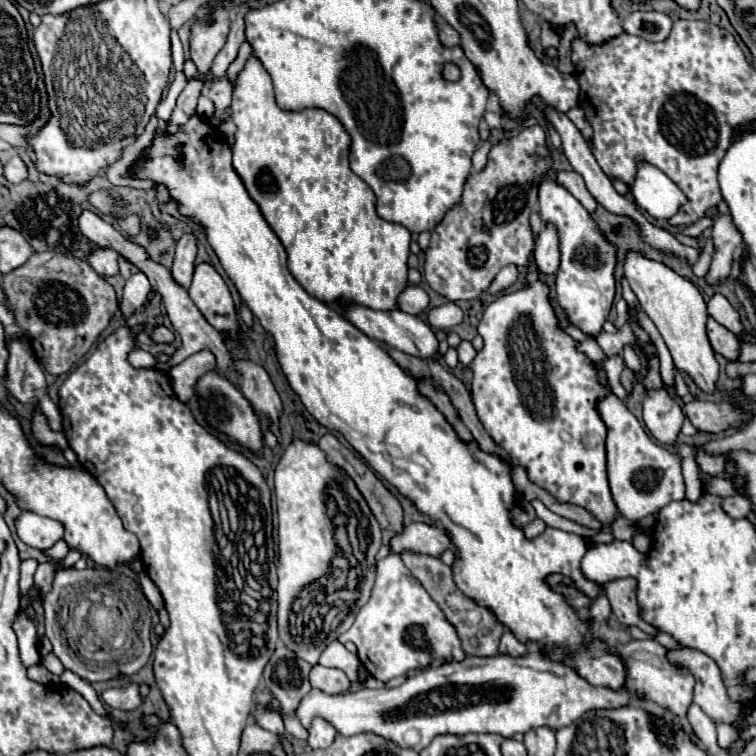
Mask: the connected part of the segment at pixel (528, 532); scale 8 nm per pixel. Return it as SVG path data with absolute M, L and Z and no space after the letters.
M536 518L529 525L524 527L523 531L527 539L534 539L539 534L541 534L545 530L545 528L546 528L546 524L539 518Z

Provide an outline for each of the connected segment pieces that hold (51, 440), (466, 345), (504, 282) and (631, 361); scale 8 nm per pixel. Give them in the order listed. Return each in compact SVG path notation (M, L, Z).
M33 405L33 417L31 417L31 435L35 437L37 443L45 445L45 447L57 447L61 451L65 451L69 447L67 437L61 431L53 431L47 423L45 413L41 411L39 405Z
M461 341L457 353L459 353L459 361L461 361L465 367L469 367L471 361L475 359L475 349L473 349L473 345L471 345L469 341Z
M511 265L511 267L503 267L497 277L493 279L491 287L489 287L489 295L497 295L501 291L507 291L513 283L517 281L517 267Z
M625 347L625 351L622 352L622 357L625 359L625 365L639 377L641 371L643 371L643 361L641 361L641 355L637 355L631 347Z

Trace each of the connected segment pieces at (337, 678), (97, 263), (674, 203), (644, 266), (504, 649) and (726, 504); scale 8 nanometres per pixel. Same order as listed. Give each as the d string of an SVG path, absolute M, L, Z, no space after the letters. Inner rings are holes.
M313 665L311 673L309 673L309 681L311 687L321 689L325 693L343 693L349 687L349 677L345 675L345 671L341 669L331 669L331 667L323 667L323 665Z
M95 247L89 251L87 255L87 263L103 277L107 275L115 275L119 273L119 265L117 265L117 259L119 259L119 253L109 249L109 247Z
M639 163L635 183L629 187L635 203L655 219L671 218L687 197L683 191L655 165Z
M629 253L625 259L625 277L637 295L643 311L655 323L659 333L663 335L667 349L675 361L675 367L681 373L687 373L693 383L703 393L715 393L719 379L719 363L715 359L715 351L707 339L705 323L707 323L707 305L699 293L699 289L679 277L675 271L665 267L663 263L643 259L639 253Z
M505 631L501 637L501 643L499 643L499 653L511 655L511 657L521 657L527 653L527 647L523 643L519 643L511 631Z
M733 495L733 497L723 497L721 507L723 507L723 511L725 511L729 517L741 519L741 517L745 517L745 515L753 509L753 503L751 503L747 497Z

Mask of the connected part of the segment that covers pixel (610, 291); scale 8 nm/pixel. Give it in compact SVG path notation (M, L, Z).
M553 171L543 177L539 187L539 215L545 223L553 223L559 233L561 267L555 275L557 303L573 327L581 329L589 337L597 337L603 331L603 323L607 321L615 301L617 247L609 243L607 235L591 219L589 211L567 189L555 183Z

